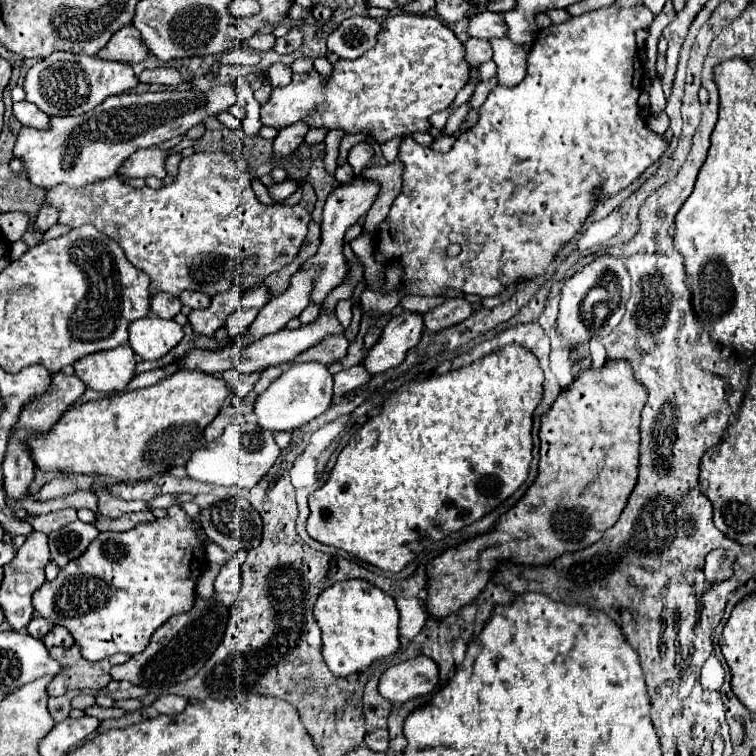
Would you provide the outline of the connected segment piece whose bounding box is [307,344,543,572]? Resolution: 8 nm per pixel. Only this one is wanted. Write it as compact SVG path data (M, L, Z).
M509 344L459 370L395 388L385 398L381 414L369 418L341 450L329 480L309 496L309 536L381 570L401 572L423 548L477 522L527 480L533 460L533 412L541 400L541 384L537 358L525 346Z

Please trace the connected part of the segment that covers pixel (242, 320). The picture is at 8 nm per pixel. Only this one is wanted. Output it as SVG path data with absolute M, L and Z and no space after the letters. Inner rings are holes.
M237 308L237 310L227 318L227 330L229 330L229 336L231 336L231 338L241 336L241 334L249 328L249 324L255 320L257 312L259 312L257 308L249 308L249 310Z

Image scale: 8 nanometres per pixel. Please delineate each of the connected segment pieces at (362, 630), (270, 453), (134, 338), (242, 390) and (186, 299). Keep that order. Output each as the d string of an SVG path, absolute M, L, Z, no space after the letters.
M353 578L325 588L315 600L313 614L321 628L325 664L339 678L363 672L371 662L399 648L399 610L395 600L367 580Z
M245 422L241 426L229 426L219 438L199 448L197 452L193 452L185 470L189 478L199 480L199 482L253 488L279 456L281 456L281 450L273 440L273 432L267 432L259 428L257 424Z
M145 316L129 324L129 346L141 360L157 360L183 338L183 328L175 320Z
M231 368L231 370L227 370L227 372L223 372L223 374L221 374L221 378L225 378L225 380L229 382L229 386L231 386L233 394L235 394L235 396L241 396L241 398L245 398L245 396L247 396L247 392L251 392L251 390L253 390L253 386L257 384L259 376L261 376L261 372L241 374L241 372L237 372L235 368Z
M181 292L179 300L181 300L185 306L193 308L193 310L197 310L197 308L207 308L207 306L211 304L211 298L205 296L205 294L201 294L201 292Z

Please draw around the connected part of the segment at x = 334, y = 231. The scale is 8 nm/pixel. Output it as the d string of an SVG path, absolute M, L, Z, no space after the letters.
M355 176L353 182L339 184L327 196L327 202L323 206L323 222L321 222L323 224L321 246L319 246L319 252L311 260L307 260L309 264L319 264L321 266L321 274L315 280L315 288L313 288L313 294L311 294L311 302L323 304L325 296L335 286L339 286L345 280L345 276L347 276L347 260L343 256L343 236L349 230L349 226L355 224L359 220L359 216L363 216L371 208L371 204L377 198L377 192L379 192L379 184L375 180L367 180L363 176Z

